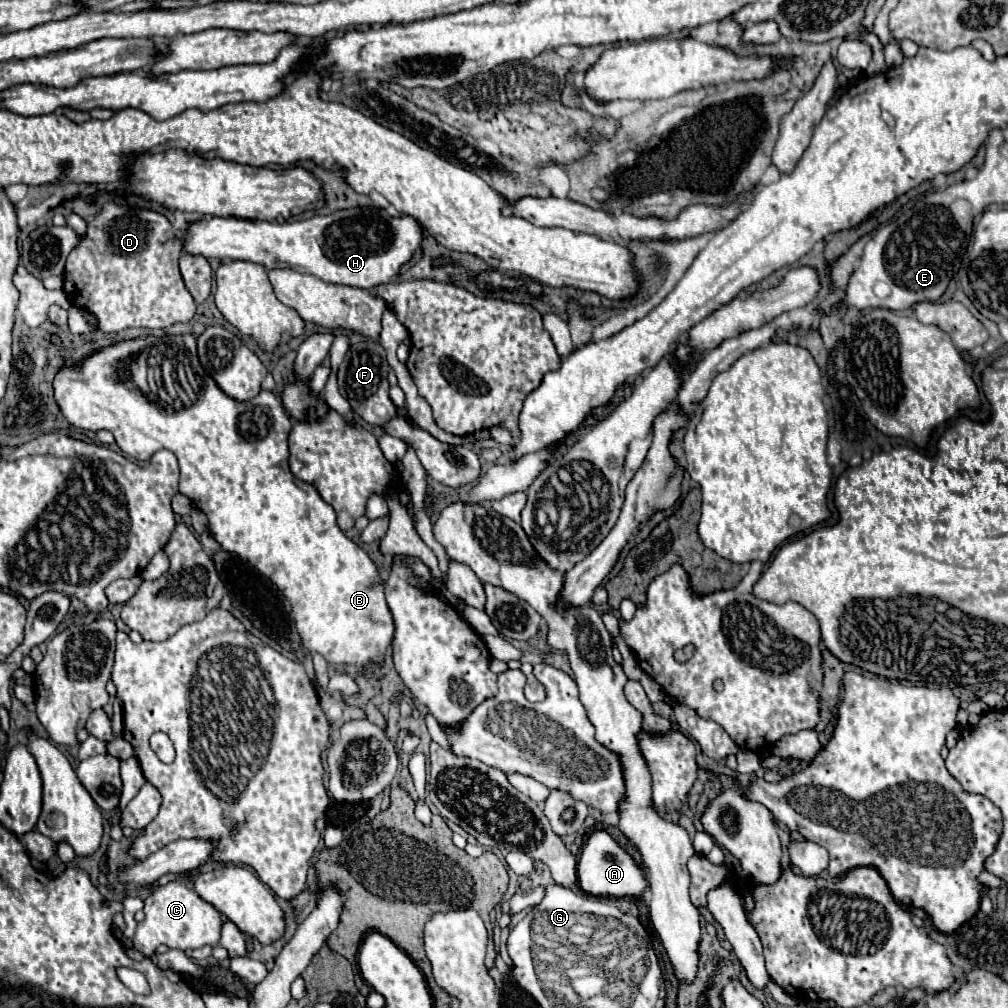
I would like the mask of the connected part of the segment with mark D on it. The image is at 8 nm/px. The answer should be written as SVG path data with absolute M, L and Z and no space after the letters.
M107 202L101 214L89 222L87 234L67 258L63 286L65 294L79 308L93 312L97 318L97 326L103 332L119 332L129 326L167 328L175 322L189 322L197 307L179 274L181 240L181 230L175 230L163 214L131 208L127 204Z

